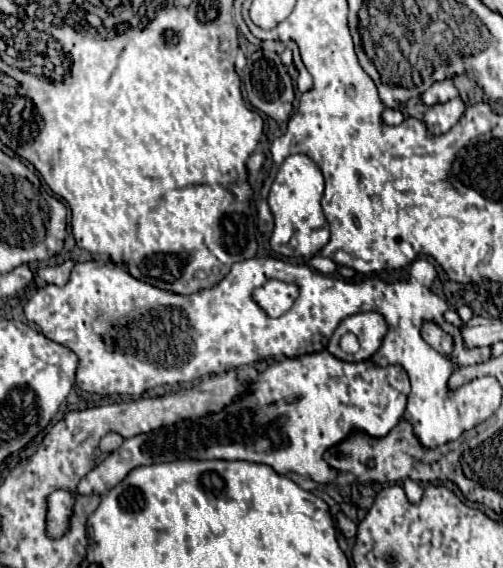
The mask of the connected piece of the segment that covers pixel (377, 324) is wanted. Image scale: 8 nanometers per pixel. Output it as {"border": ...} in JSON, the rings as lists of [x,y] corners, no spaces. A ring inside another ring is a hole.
{"border":[[[358,313],[358,315],[352,315],[352,317],[346,317],[338,329],[334,331],[334,335],[330,337],[330,343],[328,343],[328,351],[342,359],[342,361],[352,361],[352,363],[358,363],[358,361],[368,361],[380,347],[384,335],[386,335],[388,327],[386,327],[386,321],[382,315],[378,313]],[[344,333],[354,333],[360,341],[360,349],[358,353],[354,355],[348,355],[340,349],[338,341]]]}

